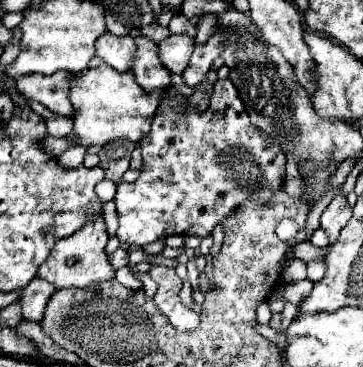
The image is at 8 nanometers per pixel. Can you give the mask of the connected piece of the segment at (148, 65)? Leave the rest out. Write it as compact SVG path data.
M137 36L137 60L133 64L133 74L137 84L147 92L163 92L171 86L171 72L161 64L157 56L157 44L147 36Z

